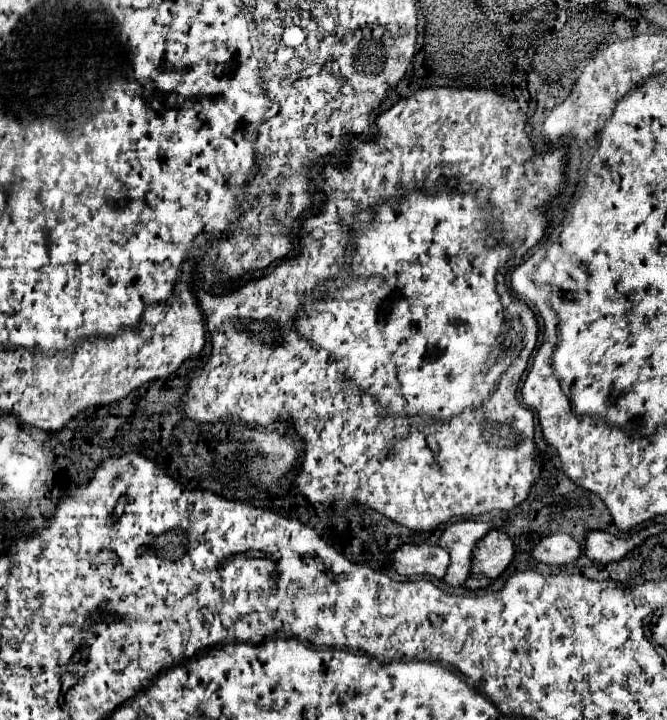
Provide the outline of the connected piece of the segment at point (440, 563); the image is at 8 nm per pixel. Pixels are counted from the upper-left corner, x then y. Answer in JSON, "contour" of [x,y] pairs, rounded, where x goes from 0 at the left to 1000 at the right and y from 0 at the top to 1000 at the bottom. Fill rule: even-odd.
{"contour":[[[604,757],[586,774],[598,799],[649,799],[664,804],[673,788],[673,768],[658,757]]]}

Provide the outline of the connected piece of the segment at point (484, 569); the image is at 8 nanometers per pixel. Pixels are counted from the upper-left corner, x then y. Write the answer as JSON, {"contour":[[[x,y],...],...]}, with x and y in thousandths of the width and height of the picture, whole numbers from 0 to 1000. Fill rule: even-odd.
{"contour":[[[736,738],[718,751],[712,763],[712,779],[706,788],[706,801],[697,807],[703,818],[733,815],[772,776],[772,757],[766,746],[754,738]]]}

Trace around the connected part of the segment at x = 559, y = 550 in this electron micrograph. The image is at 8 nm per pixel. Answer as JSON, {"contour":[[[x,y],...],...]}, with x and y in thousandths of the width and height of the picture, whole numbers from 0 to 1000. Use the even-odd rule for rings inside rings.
{"contour":[[[832,740],[805,754],[799,774],[823,785],[853,785],[871,774],[871,757],[850,740]]]}

